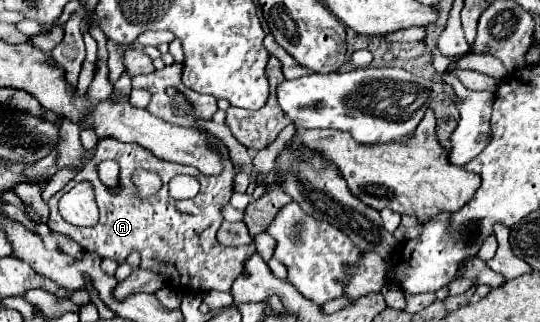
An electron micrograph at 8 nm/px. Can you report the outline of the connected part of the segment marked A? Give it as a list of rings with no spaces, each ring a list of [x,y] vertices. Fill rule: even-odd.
[[[103,138],[95,156],[83,166],[83,170],[49,200],[51,220],[49,228],[57,230],[61,234],[71,236],[75,242],[81,244],[85,252],[97,252],[101,258],[117,260],[119,264],[125,262],[125,258],[135,250],[141,254],[141,268],[157,272],[165,278],[167,286],[173,286],[181,296],[187,294],[205,294],[209,290],[223,290],[229,292],[233,280],[243,272],[243,260],[249,256],[249,252],[255,252],[255,246],[251,248],[223,248],[219,246],[215,234],[223,222],[221,208],[229,202],[233,194],[233,178],[235,178],[235,166],[231,160],[225,160],[225,168],[217,176],[203,176],[197,174],[199,170],[193,166],[181,166],[165,160],[157,160],[157,156],[149,154],[147,148],[141,148],[139,144],[125,144],[119,140]],[[103,160],[115,160],[119,164],[119,186],[117,190],[105,186],[99,180],[97,166]],[[137,168],[147,168],[149,172],[157,172],[163,180],[163,186],[157,194],[137,200],[133,196],[133,184],[131,184],[131,172]],[[177,174],[195,174],[201,182],[199,194],[187,202],[187,212],[181,210],[181,202],[173,200],[167,194],[167,182],[171,176]],[[89,180],[95,186],[97,194],[97,206],[99,206],[99,222],[89,228],[73,226],[65,222],[59,216],[57,202],[67,192],[67,188],[75,186],[77,182]]]

